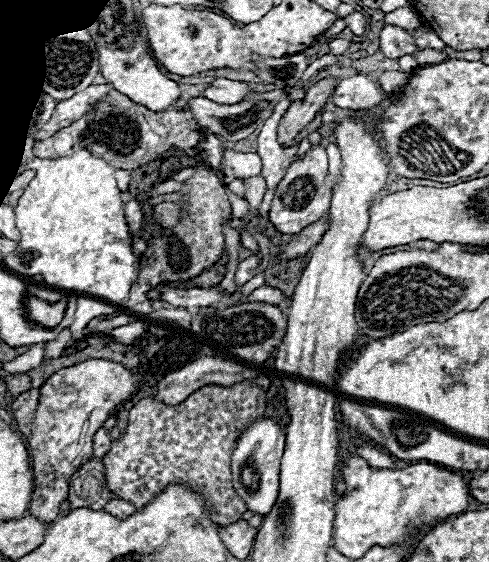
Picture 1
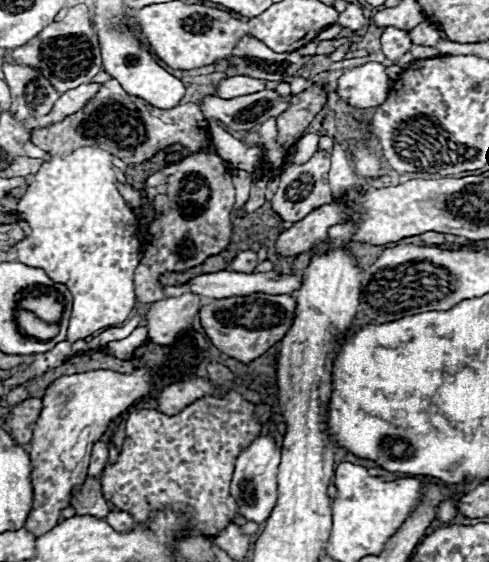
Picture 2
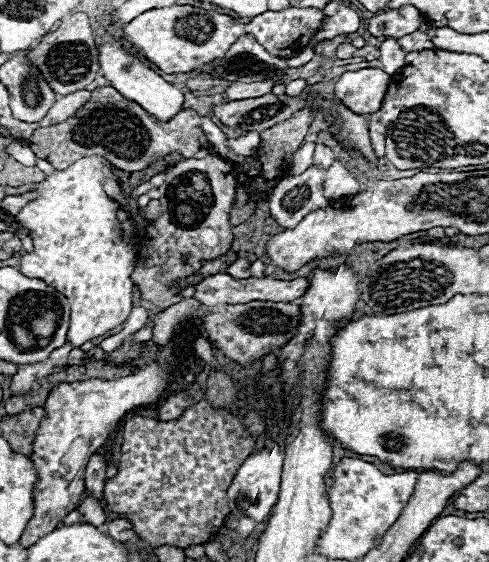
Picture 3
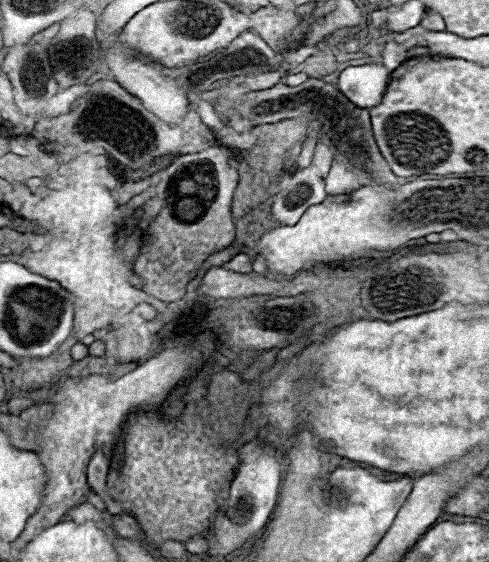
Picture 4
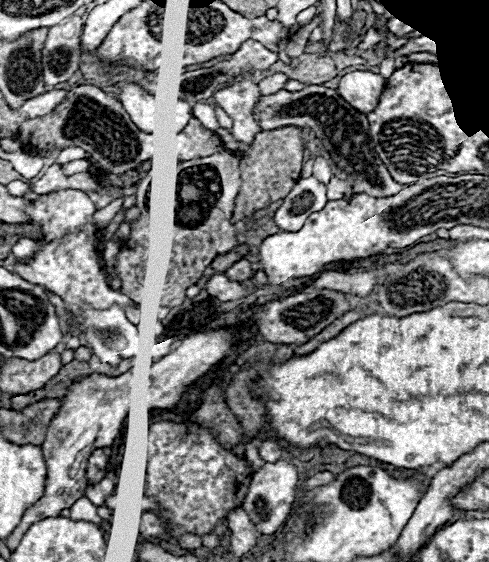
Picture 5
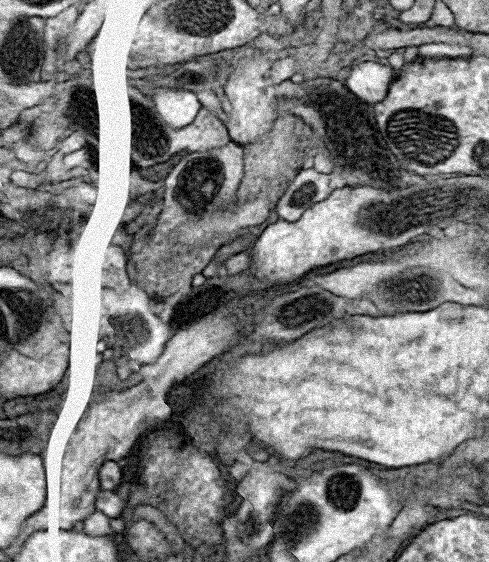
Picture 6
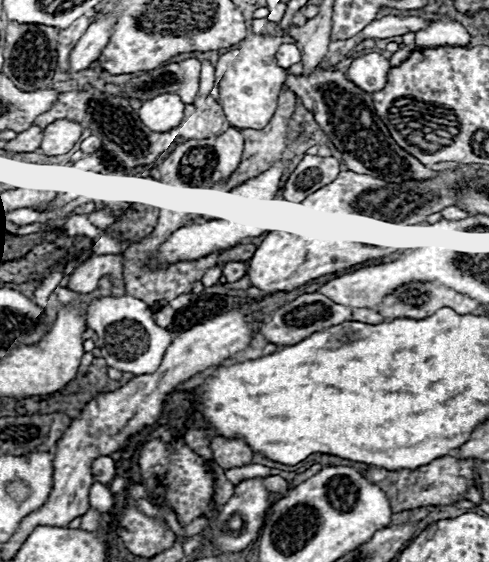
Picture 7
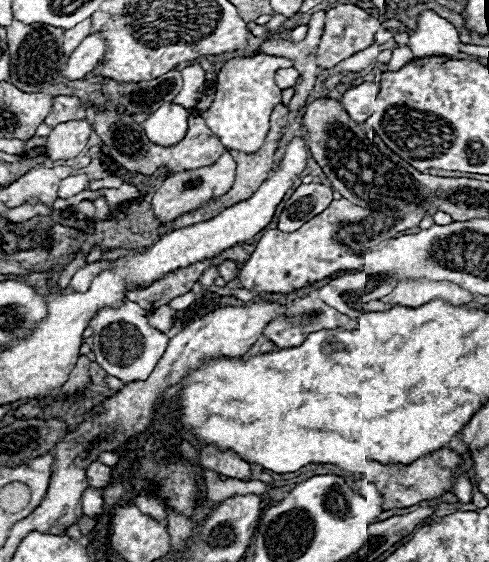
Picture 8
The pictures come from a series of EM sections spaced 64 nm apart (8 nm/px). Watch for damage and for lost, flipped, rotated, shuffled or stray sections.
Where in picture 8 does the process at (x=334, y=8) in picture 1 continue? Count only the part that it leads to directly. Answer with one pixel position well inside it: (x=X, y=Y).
(x=289, y=5)

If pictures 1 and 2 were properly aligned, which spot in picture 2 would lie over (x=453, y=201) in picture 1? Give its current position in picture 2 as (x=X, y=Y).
(x=455, y=194)

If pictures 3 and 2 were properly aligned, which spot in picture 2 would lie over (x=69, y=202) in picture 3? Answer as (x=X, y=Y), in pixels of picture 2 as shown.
(x=72, y=196)

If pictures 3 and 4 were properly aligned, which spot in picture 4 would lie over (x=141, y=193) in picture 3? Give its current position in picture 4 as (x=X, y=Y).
(x=144, y=187)

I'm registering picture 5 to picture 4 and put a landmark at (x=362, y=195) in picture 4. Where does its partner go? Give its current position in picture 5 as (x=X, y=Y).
(x=362, y=200)

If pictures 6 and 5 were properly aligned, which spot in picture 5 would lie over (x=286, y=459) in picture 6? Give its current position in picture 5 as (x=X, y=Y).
(x=298, y=459)

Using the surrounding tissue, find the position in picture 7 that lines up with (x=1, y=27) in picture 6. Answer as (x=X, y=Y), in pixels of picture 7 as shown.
(x=13, y=37)

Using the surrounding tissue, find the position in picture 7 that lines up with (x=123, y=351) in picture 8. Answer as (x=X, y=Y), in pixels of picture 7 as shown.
(x=127, y=348)

